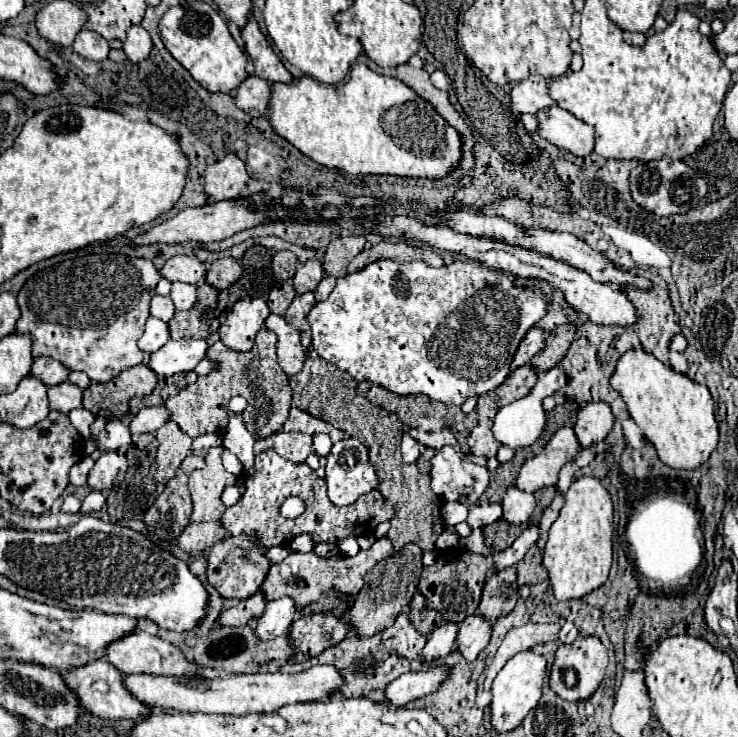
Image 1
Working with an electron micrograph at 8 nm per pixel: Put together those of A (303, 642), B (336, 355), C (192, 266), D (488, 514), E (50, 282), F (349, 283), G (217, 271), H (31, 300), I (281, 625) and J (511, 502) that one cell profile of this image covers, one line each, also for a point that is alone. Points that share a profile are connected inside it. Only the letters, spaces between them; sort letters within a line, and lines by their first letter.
A
B F
C
D
E H
G
I
J

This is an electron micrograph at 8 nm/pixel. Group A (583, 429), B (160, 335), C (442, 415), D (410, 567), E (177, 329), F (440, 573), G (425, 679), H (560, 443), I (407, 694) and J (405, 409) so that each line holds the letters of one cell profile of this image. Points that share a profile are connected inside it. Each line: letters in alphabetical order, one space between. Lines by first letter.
A
B
C J
D
E
F
G I
H

